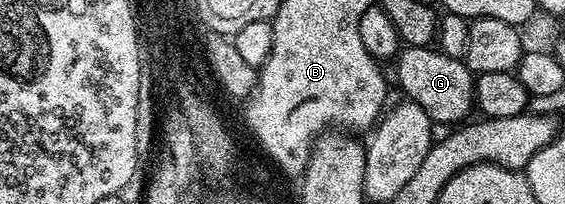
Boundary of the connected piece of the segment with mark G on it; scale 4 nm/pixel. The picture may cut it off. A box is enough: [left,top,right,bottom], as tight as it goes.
[397,47,475,123]

